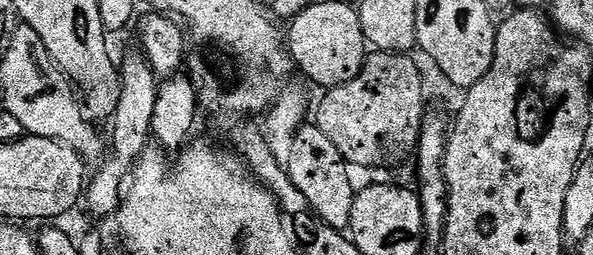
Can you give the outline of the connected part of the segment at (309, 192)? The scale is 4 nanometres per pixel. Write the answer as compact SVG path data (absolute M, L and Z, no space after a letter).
M308 122L291 133L292 145L288 148L286 169L299 193L306 198L311 215L329 224L331 228L347 229L350 222L350 210L354 206L357 189L352 188L350 165L343 154L322 134L315 123Z

